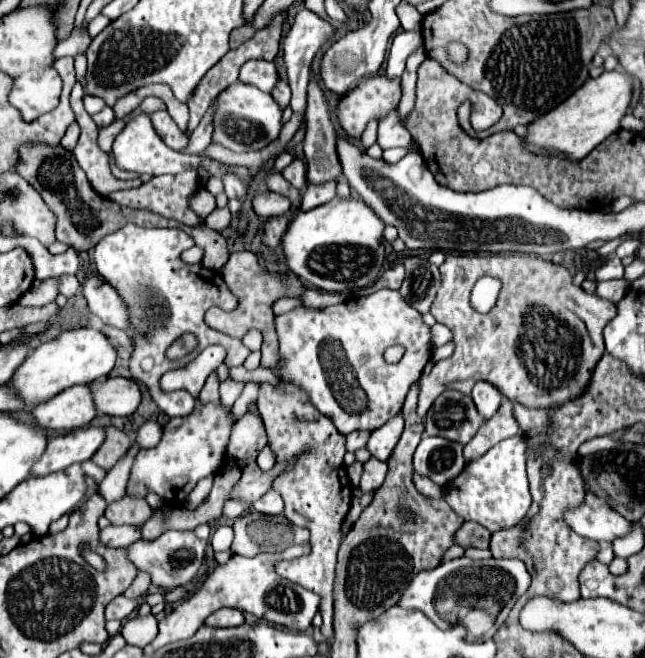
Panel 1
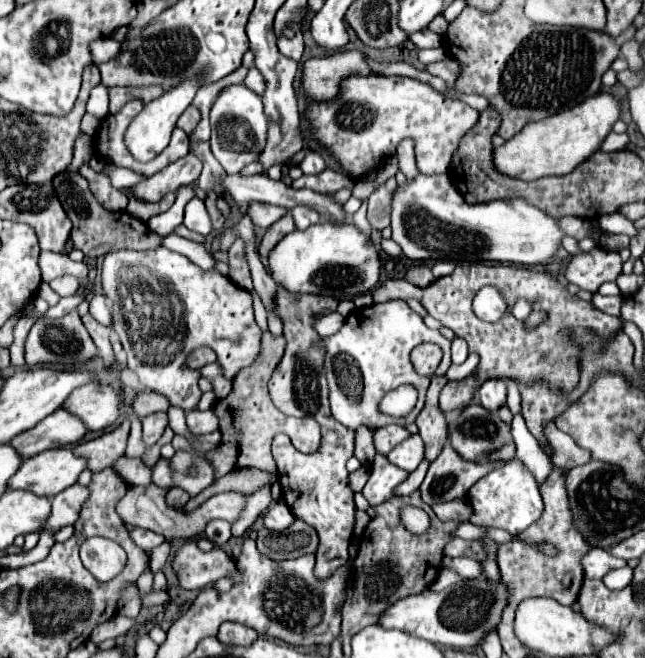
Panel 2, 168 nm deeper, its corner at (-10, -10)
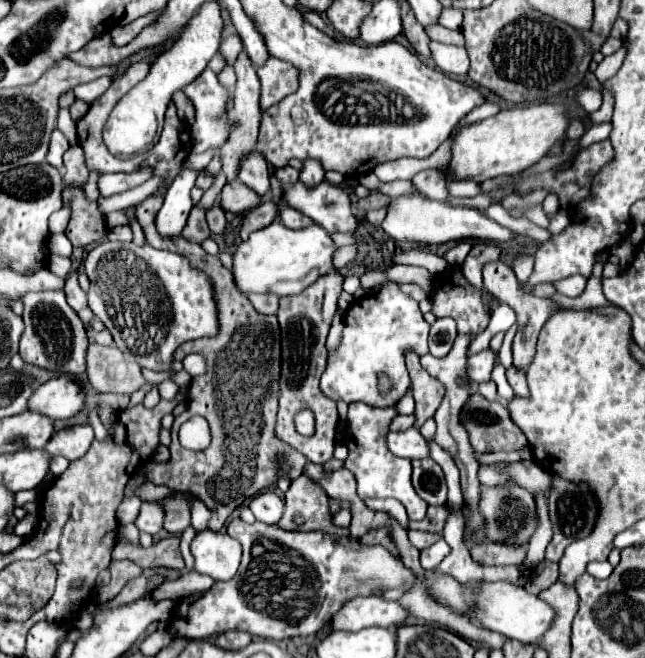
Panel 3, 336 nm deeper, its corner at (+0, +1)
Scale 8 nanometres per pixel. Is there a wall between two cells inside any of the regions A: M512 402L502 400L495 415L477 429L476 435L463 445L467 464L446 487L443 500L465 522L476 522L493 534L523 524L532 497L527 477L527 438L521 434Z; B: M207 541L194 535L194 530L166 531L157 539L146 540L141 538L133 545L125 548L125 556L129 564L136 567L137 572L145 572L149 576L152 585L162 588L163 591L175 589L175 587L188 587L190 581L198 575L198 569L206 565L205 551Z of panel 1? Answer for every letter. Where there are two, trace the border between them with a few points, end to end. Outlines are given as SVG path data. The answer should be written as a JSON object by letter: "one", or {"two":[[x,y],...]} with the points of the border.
{"A":{"two":[[520,434],[503,438],[486,452],[467,462]]},"B":"one"}

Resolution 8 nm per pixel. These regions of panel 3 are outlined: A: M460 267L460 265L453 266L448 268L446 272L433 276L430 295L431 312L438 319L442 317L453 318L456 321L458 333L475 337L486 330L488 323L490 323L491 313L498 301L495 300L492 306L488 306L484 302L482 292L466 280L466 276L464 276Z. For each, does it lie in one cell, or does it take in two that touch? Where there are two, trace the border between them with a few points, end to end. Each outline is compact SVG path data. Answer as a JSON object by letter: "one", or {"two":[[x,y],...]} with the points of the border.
{"A":"one"}

